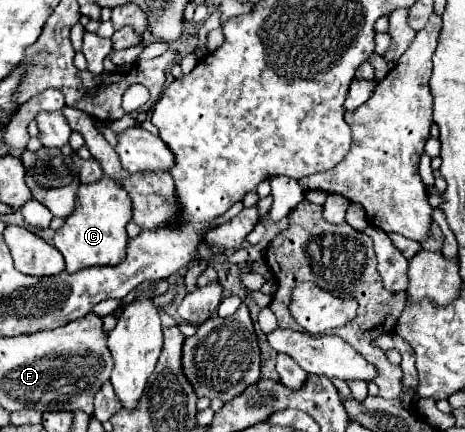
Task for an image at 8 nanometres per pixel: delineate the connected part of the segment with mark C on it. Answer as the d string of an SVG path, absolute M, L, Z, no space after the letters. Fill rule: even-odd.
M102 176L98 182L80 184L76 196L76 210L70 214L62 228L54 234L54 246L66 260L68 272L78 272L90 266L114 266L120 264L126 256L126 224L132 220L132 200L128 192L120 188L108 176Z

